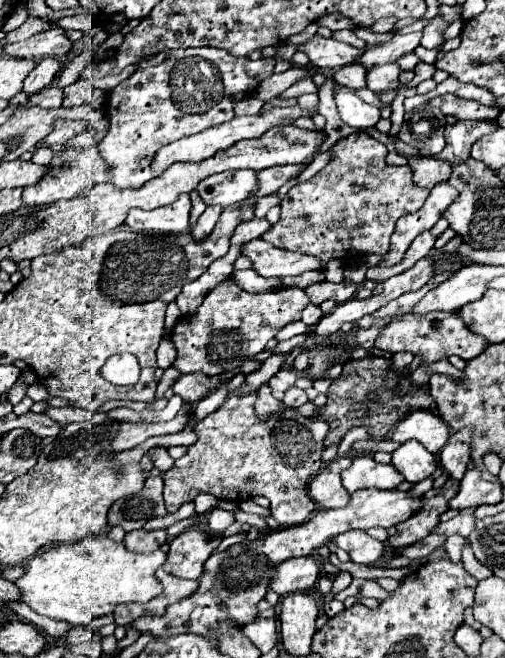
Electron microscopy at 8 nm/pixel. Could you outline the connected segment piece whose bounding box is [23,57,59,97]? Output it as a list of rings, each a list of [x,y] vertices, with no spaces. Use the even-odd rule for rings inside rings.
[[[47,57],[47,59],[39,61],[37,67],[27,75],[25,85],[23,85],[23,93],[25,93],[27,97],[39,93],[39,91],[45,89],[47,85],[51,85],[51,81],[55,79],[55,73],[57,73],[57,71],[59,71],[57,59]]]

